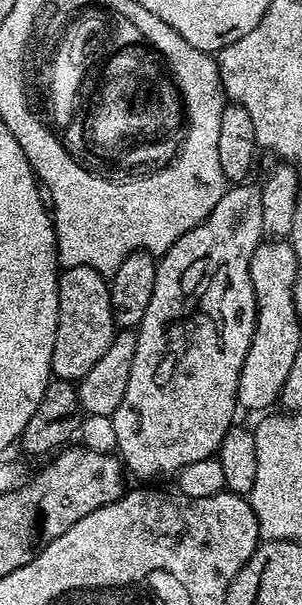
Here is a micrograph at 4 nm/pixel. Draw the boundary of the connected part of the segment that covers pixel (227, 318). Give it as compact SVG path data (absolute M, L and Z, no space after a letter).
M248 180L242 184L232 185L223 193L221 200L213 208L213 212L197 228L185 232L177 244L173 244L158 259L157 281L153 284L153 297L149 300L149 308L145 308L145 316L137 327L135 336L135 351L133 352L133 368L129 368L129 384L125 384L125 396L121 396L121 404L109 416L111 430L115 433L115 442L119 445L118 453L128 471L131 470L139 478L159 478L162 474L178 475L180 470L189 464L197 464L197 460L212 457L218 451L219 445L225 440L233 423L236 421L237 384L241 376L241 364L245 364L245 352L249 352L249 344L255 331L255 293L253 280L249 272L249 264L253 252L264 241L263 221L261 220L262 185Z

